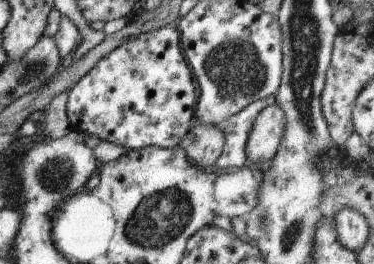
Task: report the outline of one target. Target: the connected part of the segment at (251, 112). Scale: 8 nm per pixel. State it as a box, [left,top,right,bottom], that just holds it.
[214,96,273,172]

